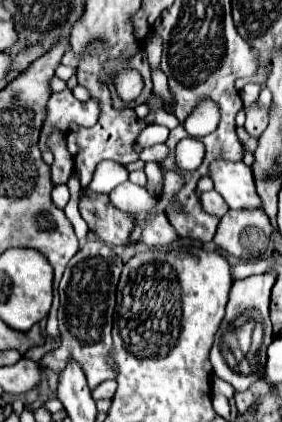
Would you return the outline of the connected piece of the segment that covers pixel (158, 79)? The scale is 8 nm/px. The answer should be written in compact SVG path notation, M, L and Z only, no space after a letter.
M160 67L151 70L151 79L153 82L153 91L159 94L168 103L168 108L171 109L172 105L174 105L174 98L170 91L168 91L168 78L162 73Z

